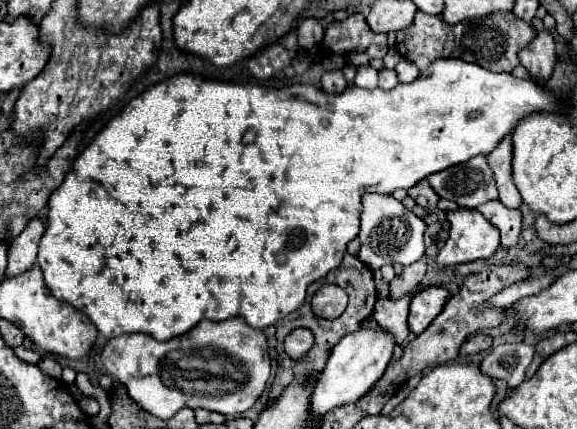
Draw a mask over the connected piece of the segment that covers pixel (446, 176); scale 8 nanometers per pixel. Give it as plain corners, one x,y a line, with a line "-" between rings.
475,156
463,164
451,166
427,178
433,190
463,208
477,208
489,200
497,200
499,190
485,156

